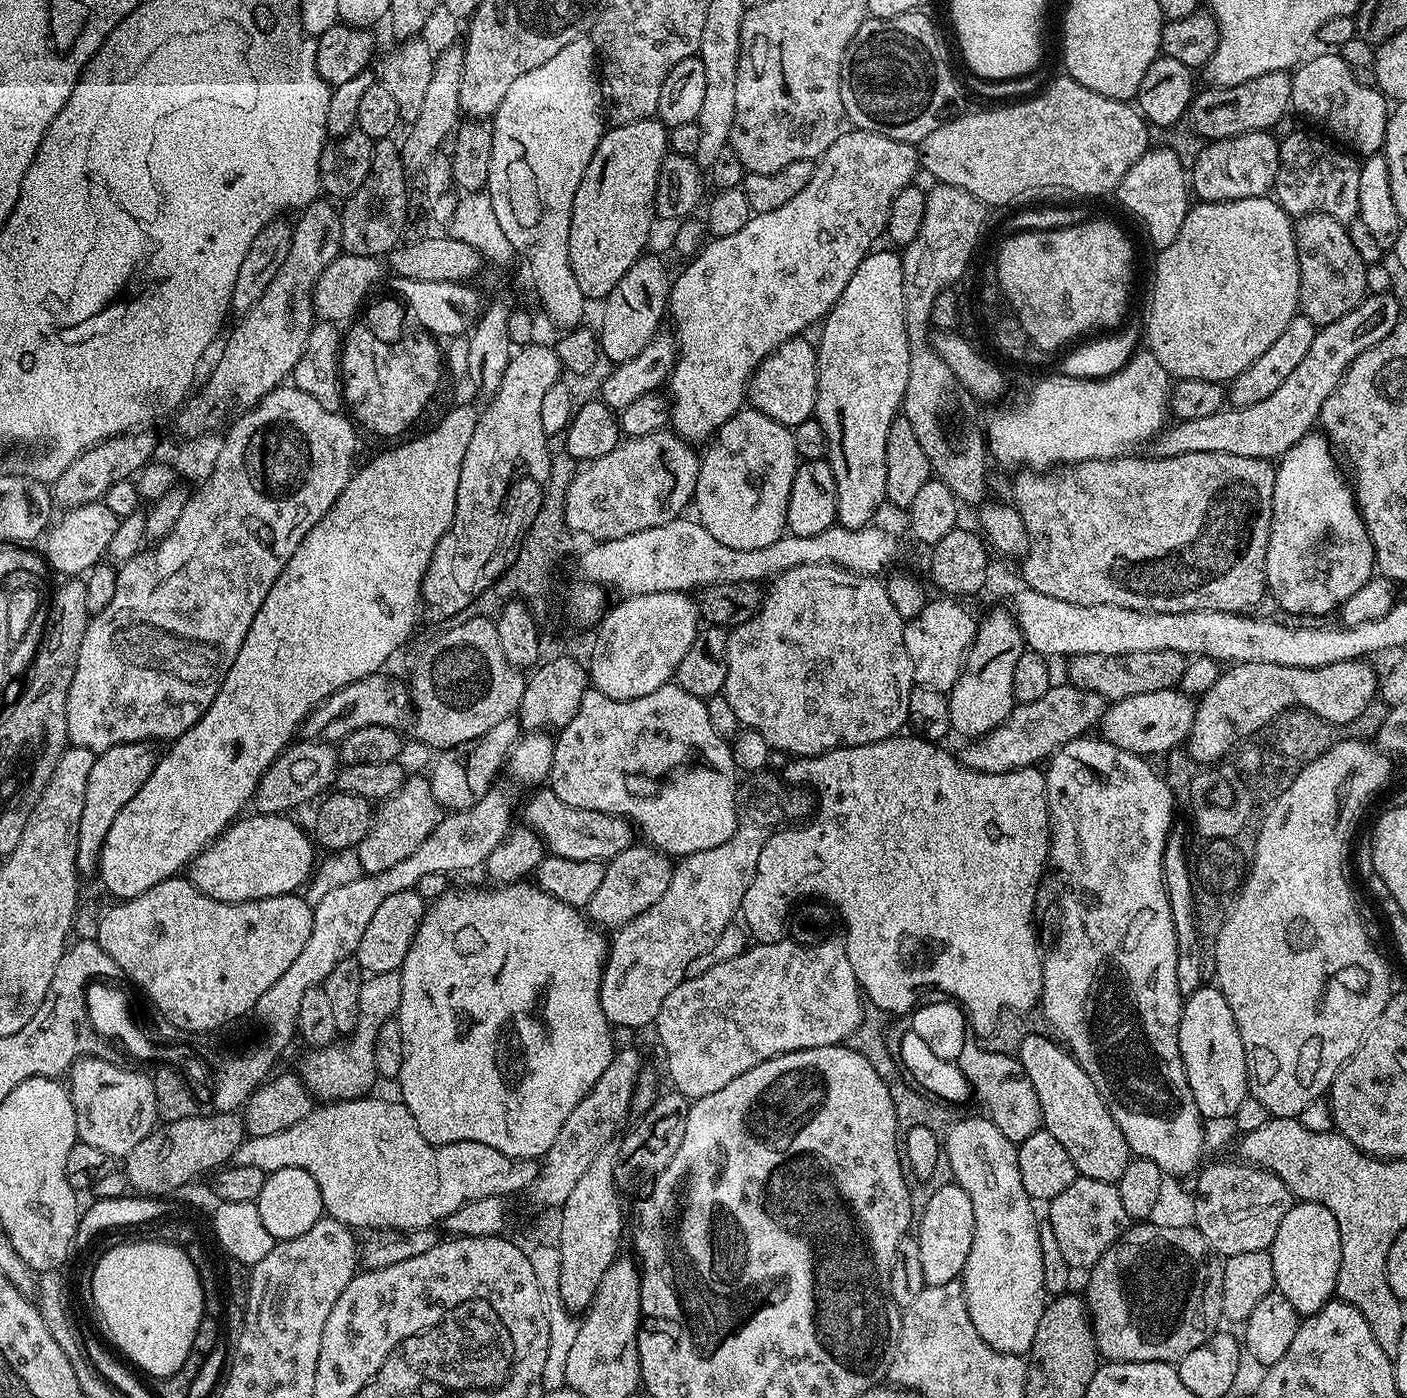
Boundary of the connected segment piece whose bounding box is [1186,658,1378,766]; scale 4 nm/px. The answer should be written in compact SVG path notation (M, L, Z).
M1364 658L1334 662L1321 668L1295 668L1270 662L1233 663L1229 667L1232 669L1229 672L1227 669L1206 695L1199 697L1186 751L1203 766L1215 765L1251 732L1262 730L1262 726L1289 709L1304 709L1328 724L1348 726L1378 696L1378 674L1368 664L1371 663Z

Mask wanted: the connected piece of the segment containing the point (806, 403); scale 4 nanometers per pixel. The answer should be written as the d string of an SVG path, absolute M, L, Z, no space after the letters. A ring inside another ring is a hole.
M802 338L782 342L782 346L775 348L756 367L747 395L751 407L787 428L797 428L802 422L813 419L816 410L816 348Z

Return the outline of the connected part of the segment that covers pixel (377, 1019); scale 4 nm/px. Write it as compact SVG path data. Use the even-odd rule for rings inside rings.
M377 972L369 975L362 986L362 1000L358 1002L358 1022L356 1029L347 1037L348 1045L339 1048L339 1043L329 1042L319 1048L313 1048L307 1054L308 1061L298 1068L298 1075L308 1087L309 1092L322 1098L324 1102L358 1100L369 1095L374 1069L374 1038L378 1030L388 1020L393 1019L402 998L402 982L399 972Z

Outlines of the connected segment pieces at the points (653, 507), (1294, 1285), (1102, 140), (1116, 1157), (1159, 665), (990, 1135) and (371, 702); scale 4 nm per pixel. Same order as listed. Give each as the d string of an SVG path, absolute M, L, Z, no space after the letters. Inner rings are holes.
M661 430L652 434L642 434L621 439L610 454L585 463L577 471L569 484L565 500L565 516L569 533L581 532L584 536L593 536L596 542L626 538L638 530L650 530L650 526L662 526L671 520L679 520L685 515L684 507L689 507L696 494L698 470L701 457L689 441L677 436L675 431Z
M1293 1203L1282 1218L1270 1249L1274 1262L1275 1291L1280 1292L1301 1317L1313 1316L1336 1296L1338 1266L1342 1262L1342 1242L1334 1214L1321 1204Z
M1067 74L1061 76L1062 78L1056 79L1052 84L1050 82L1039 94L1033 95L1028 99L1001 106L994 106L992 110L964 114L958 118L954 116L944 121L937 130L928 134L918 146L919 165L934 174L939 183L958 186L959 189L966 190L966 192L975 197L976 200L979 200L981 204L990 208L991 206L1010 206L1009 208L1028 206L1028 198L1034 198L1034 196L1044 194L1044 190L1032 190L1032 188L1042 188L1042 186L1048 188L1048 186L1052 186L1052 184L1054 184L1054 186L1068 186L1068 188L1078 190L1078 192L1094 192L1098 198L1105 196L1105 194L1110 191L1113 193L1119 187L1126 172L1130 170L1130 166L1132 166L1142 154L1148 151L1152 142L1148 134L1150 126L1131 103L1123 100L1106 98L1105 95L1098 94L1097 91L1082 86L1081 83L1078 83L1078 81Z
M1029 1034L1022 1041L1018 1059L1026 1070L1030 1082L1034 1082L1034 1091L1038 1094L1038 1102L1044 1115L1043 1131L1054 1134L1054 1138L1058 1138L1058 1142L1066 1146L1066 1154L1070 1154L1079 1175L1115 1184L1122 1178L1122 1170L1126 1170L1130 1159L1128 1143L1126 1138L1122 1138L1122 1130L1118 1130L1118 1122L1114 1122L1110 1110L1104 1104L1102 1094L1098 1094L1098 1086L1090 1082L1090 1074L1082 1070L1082 1066L1072 1057L1067 1047L1061 1046L1055 1039L1047 1040L1044 1036L1036 1035Z
M1150 650L1150 654L1082 654L1067 661L1067 679L1076 688L1090 690L1111 702L1130 698L1134 694L1150 694L1150 690L1175 688L1180 683L1188 660L1174 650Z
M990 1118L965 1119L947 1129L943 1151L946 1153L946 1164L952 1167L951 1179L966 1190L966 1194L970 1194L970 1203L974 1205L974 1242L962 1273L970 1322L974 1322L974 1330L978 1330L982 1342L994 1350L1024 1356L1031 1353L1034 1334L1038 1334L1038 1322L1042 1322L1046 1303L1042 1278L1041 1221L1036 1220L1036 1212L1032 1209L1034 1201L1026 1194L1026 1186L1022 1186L1022 1174L1018 1174L1017 1145L1012 1144Z
M384 675L358 678L358 682L342 686L334 694L330 694L304 721L303 735L309 740L339 742L354 730L362 730L362 726L399 729L400 723L410 716L410 692L405 685L403 688L398 681Z

